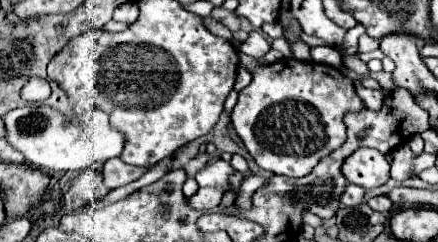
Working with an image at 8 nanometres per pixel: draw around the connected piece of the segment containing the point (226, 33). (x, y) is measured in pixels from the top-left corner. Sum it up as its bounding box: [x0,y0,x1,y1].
[203,16,241,48]

